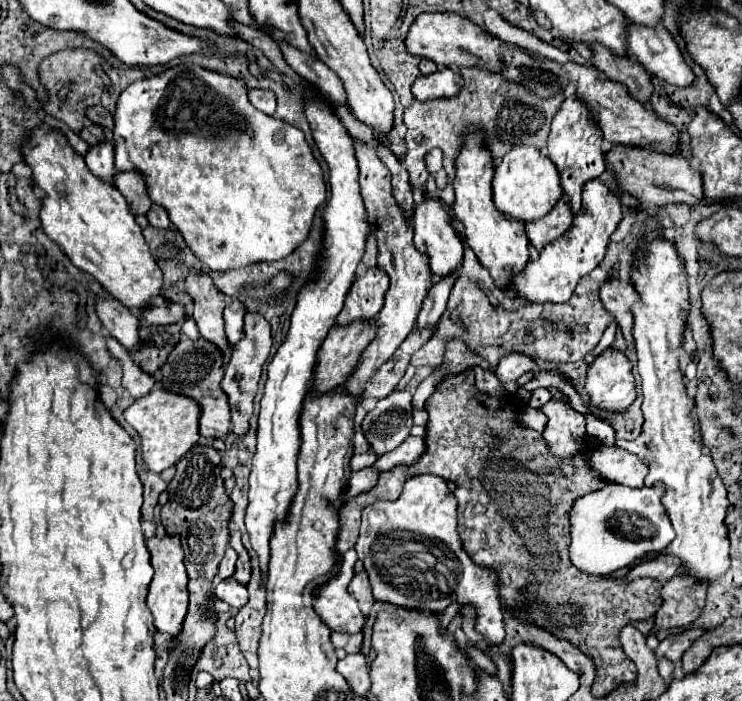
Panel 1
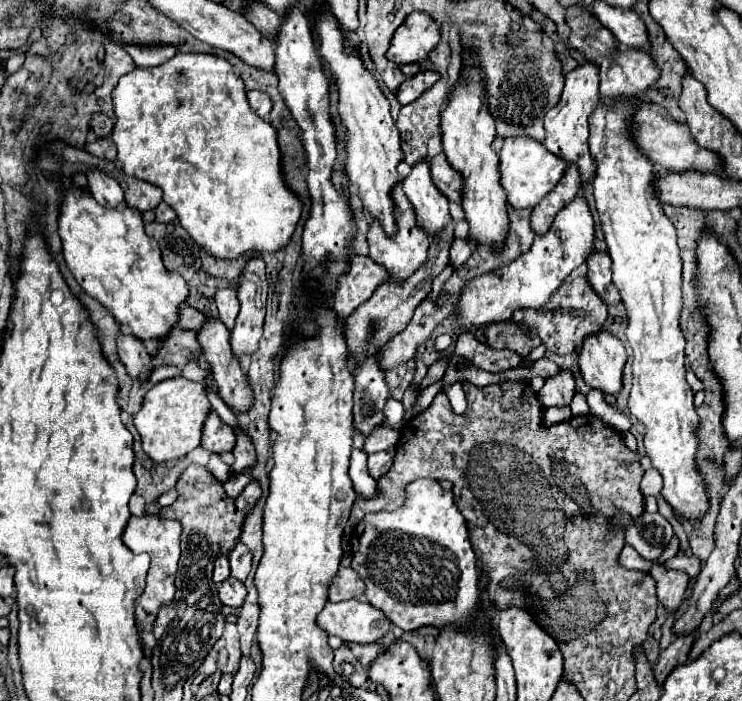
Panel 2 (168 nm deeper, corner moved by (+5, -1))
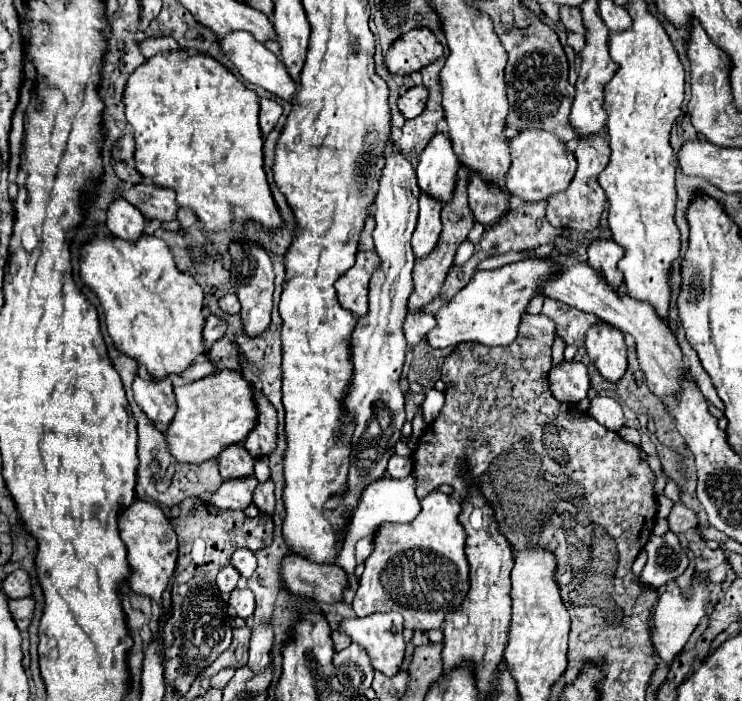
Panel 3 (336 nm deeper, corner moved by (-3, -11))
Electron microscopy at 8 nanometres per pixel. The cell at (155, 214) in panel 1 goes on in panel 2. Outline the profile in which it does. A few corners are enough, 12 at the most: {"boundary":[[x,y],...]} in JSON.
{"boundary":[[165,202],[157,206],[157,222],[173,222],[175,210]]}

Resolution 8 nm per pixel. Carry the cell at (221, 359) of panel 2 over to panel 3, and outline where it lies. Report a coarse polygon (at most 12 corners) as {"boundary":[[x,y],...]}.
{"boundary":[[253,390],[257,422],[243,446],[253,458],[275,450],[277,412]]}

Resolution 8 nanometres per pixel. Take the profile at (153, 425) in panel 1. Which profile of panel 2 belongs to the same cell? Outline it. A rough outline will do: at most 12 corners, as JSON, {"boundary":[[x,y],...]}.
{"boundary":[[209,376],[155,384],[133,416],[155,462],[201,444]]}

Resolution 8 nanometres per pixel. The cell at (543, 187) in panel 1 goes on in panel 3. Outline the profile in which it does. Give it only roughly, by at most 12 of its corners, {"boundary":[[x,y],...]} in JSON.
{"boundary":[[549,132],[509,142],[505,186],[523,202],[565,190],[575,156]]}

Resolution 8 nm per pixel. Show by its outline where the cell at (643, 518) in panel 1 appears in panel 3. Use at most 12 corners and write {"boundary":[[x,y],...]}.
{"boundary":[[673,532],[653,534],[641,580],[653,588],[675,580],[689,560]]}

